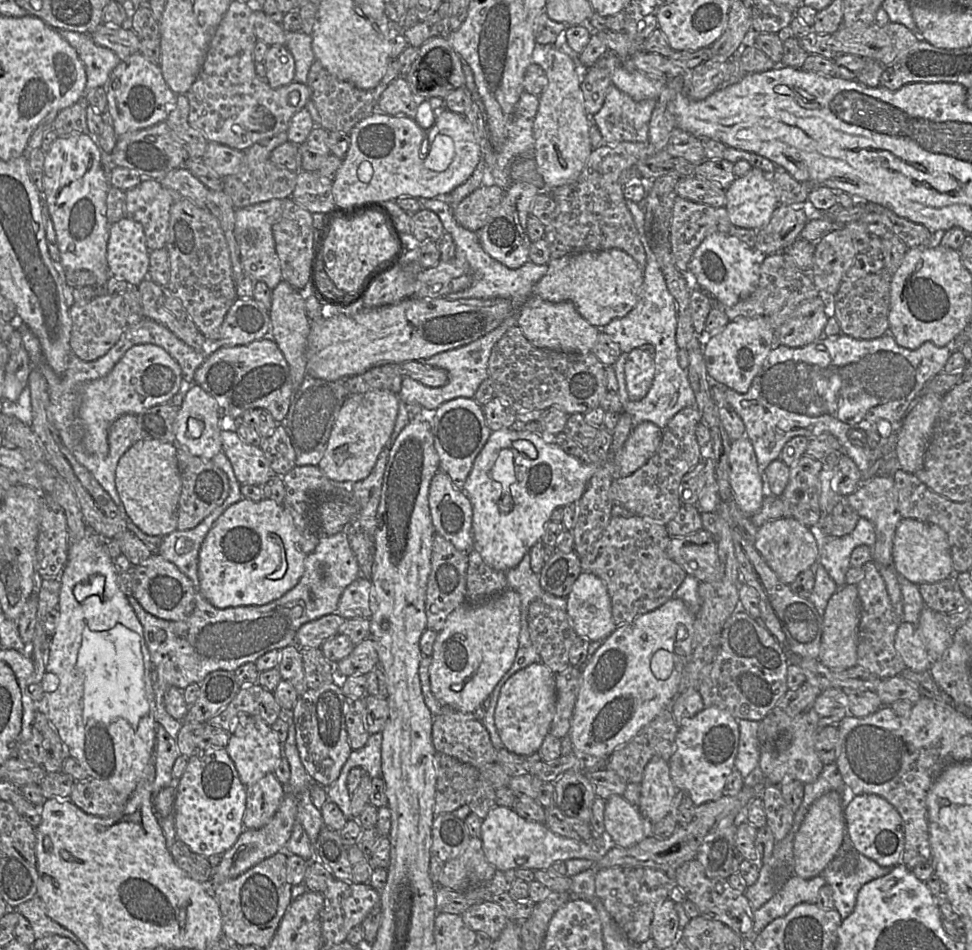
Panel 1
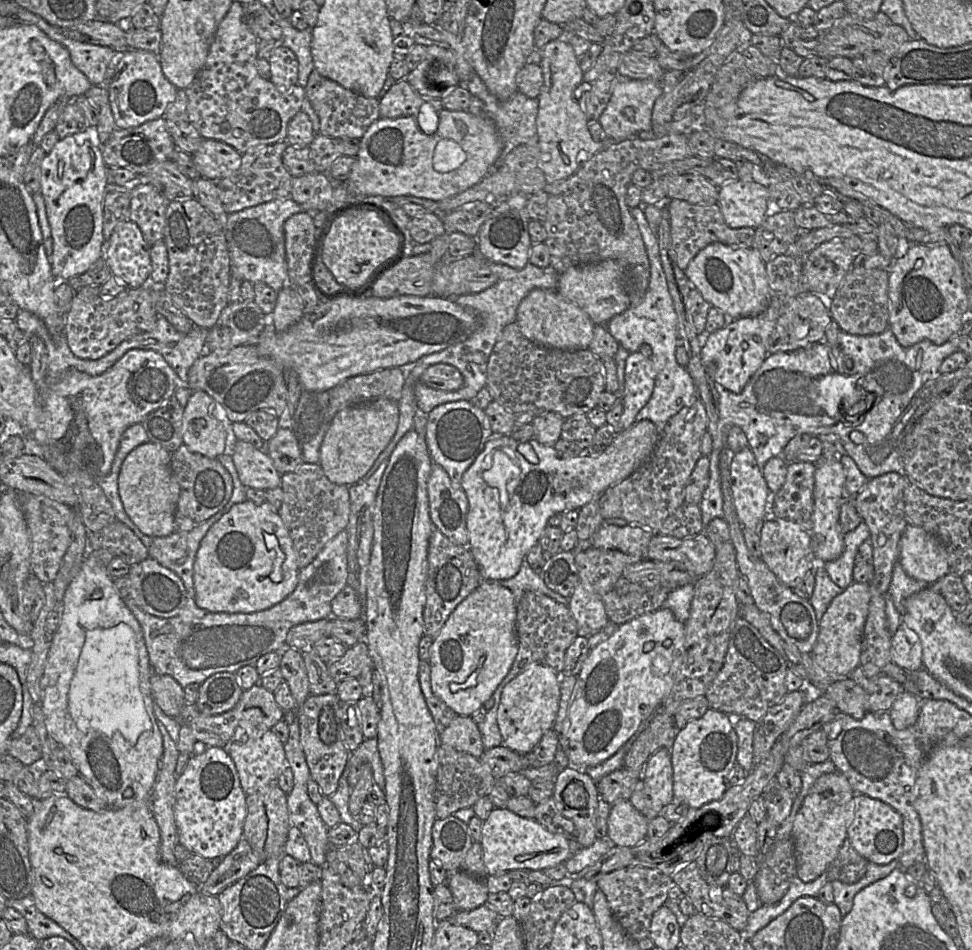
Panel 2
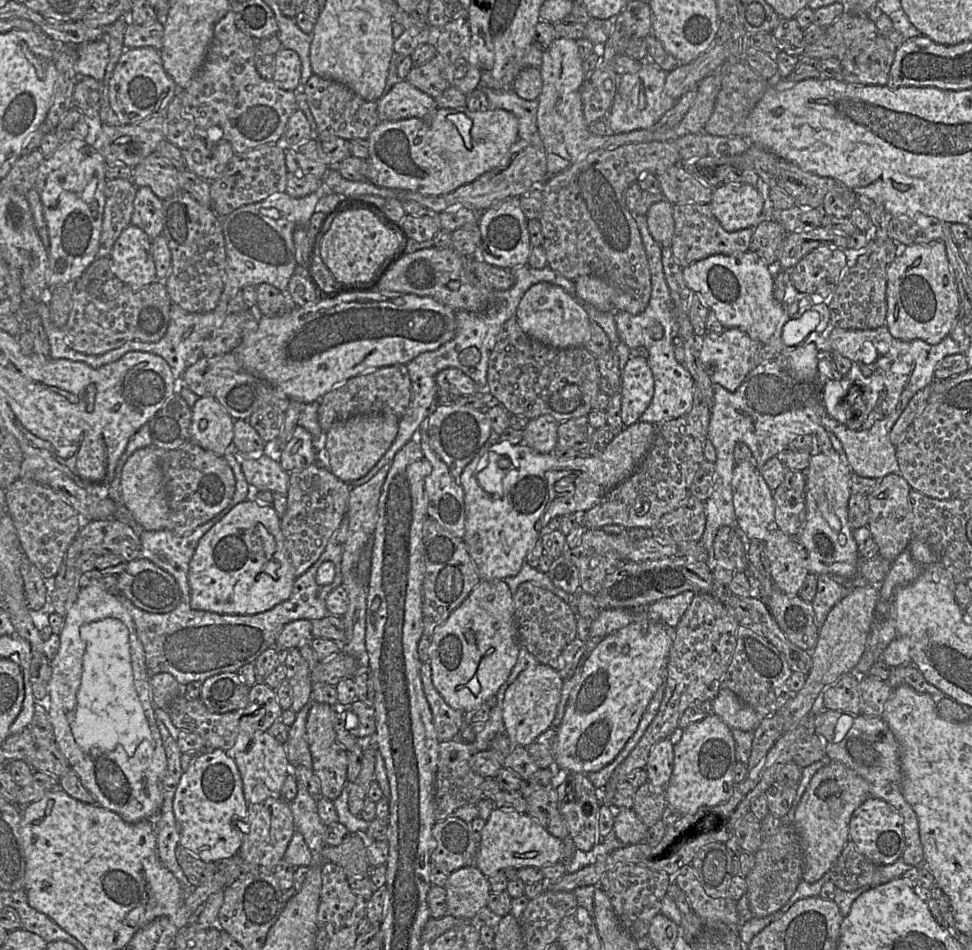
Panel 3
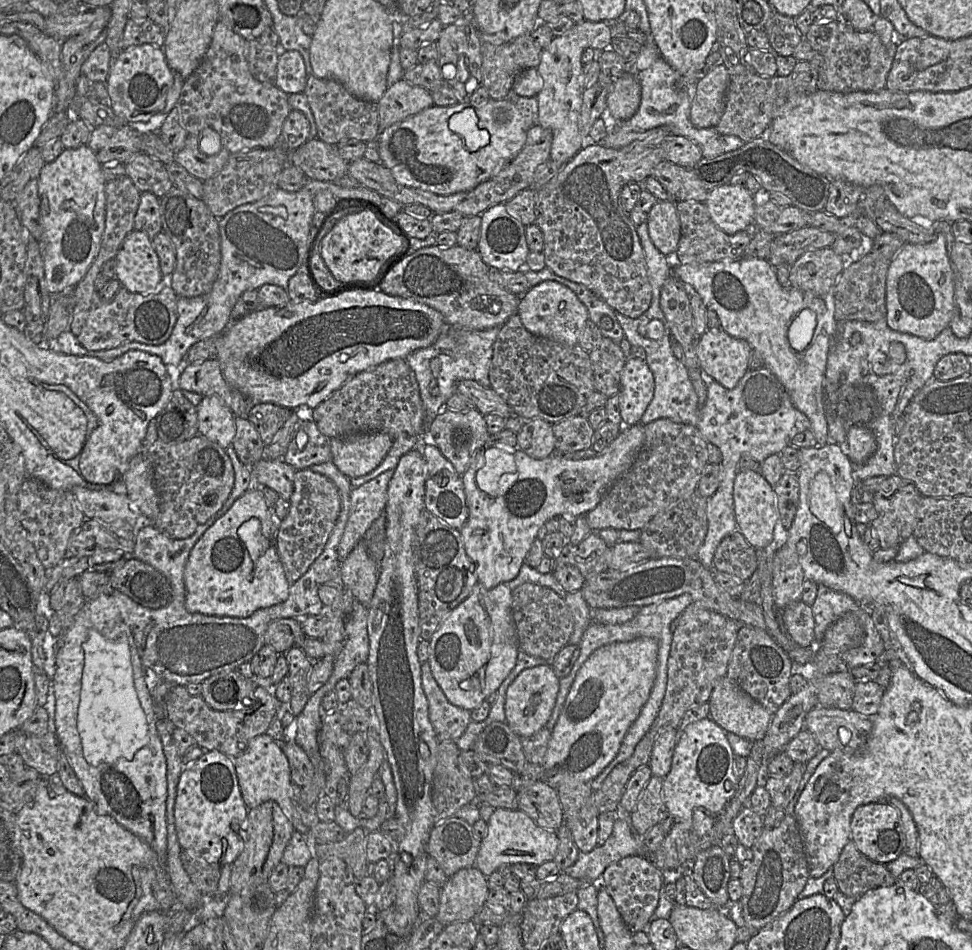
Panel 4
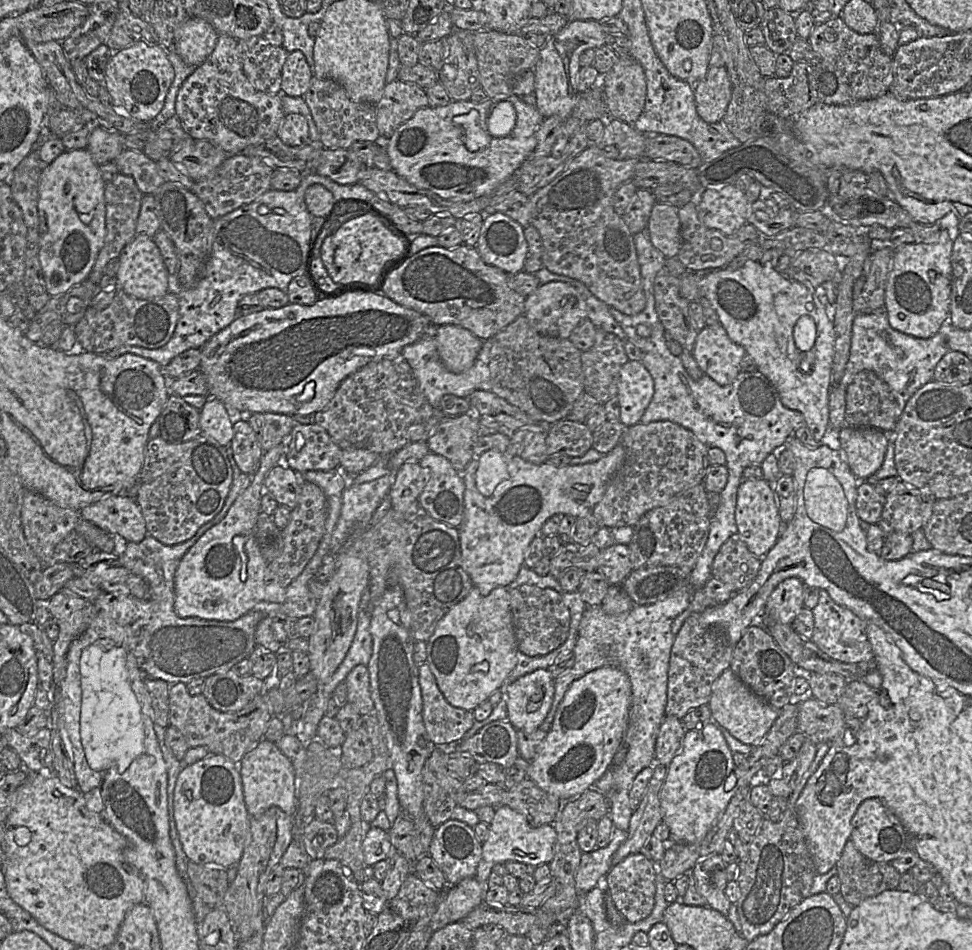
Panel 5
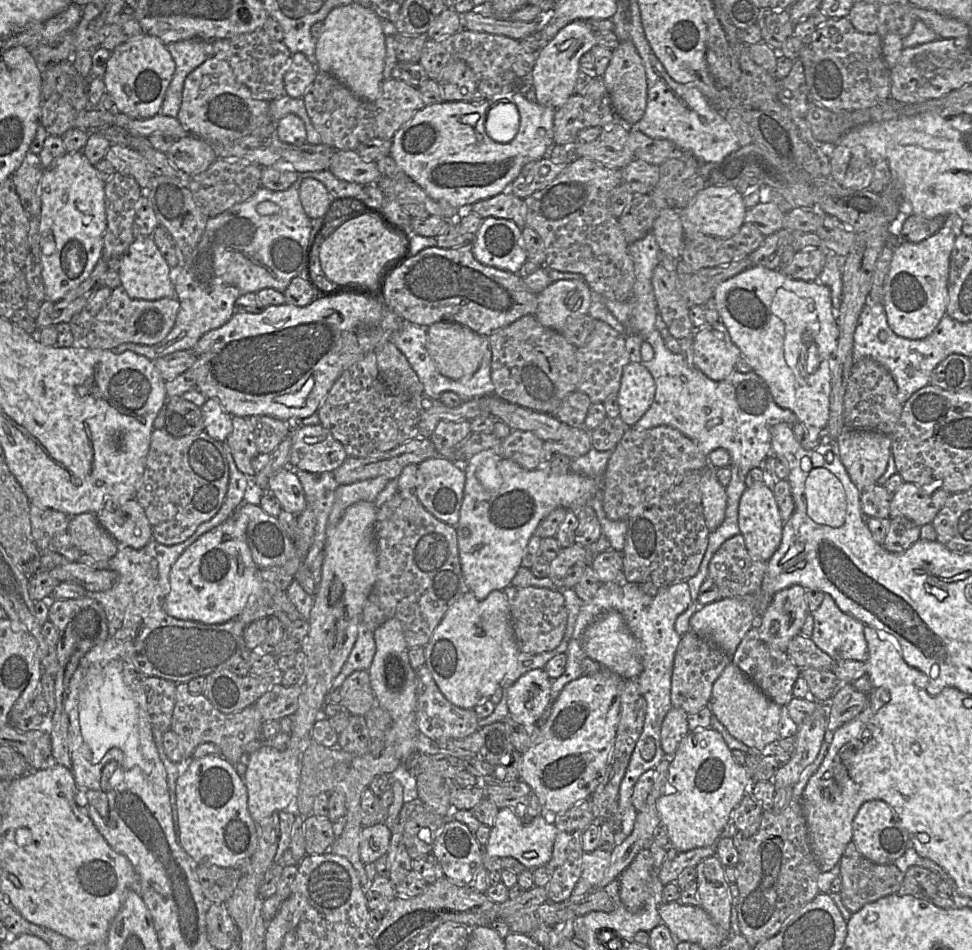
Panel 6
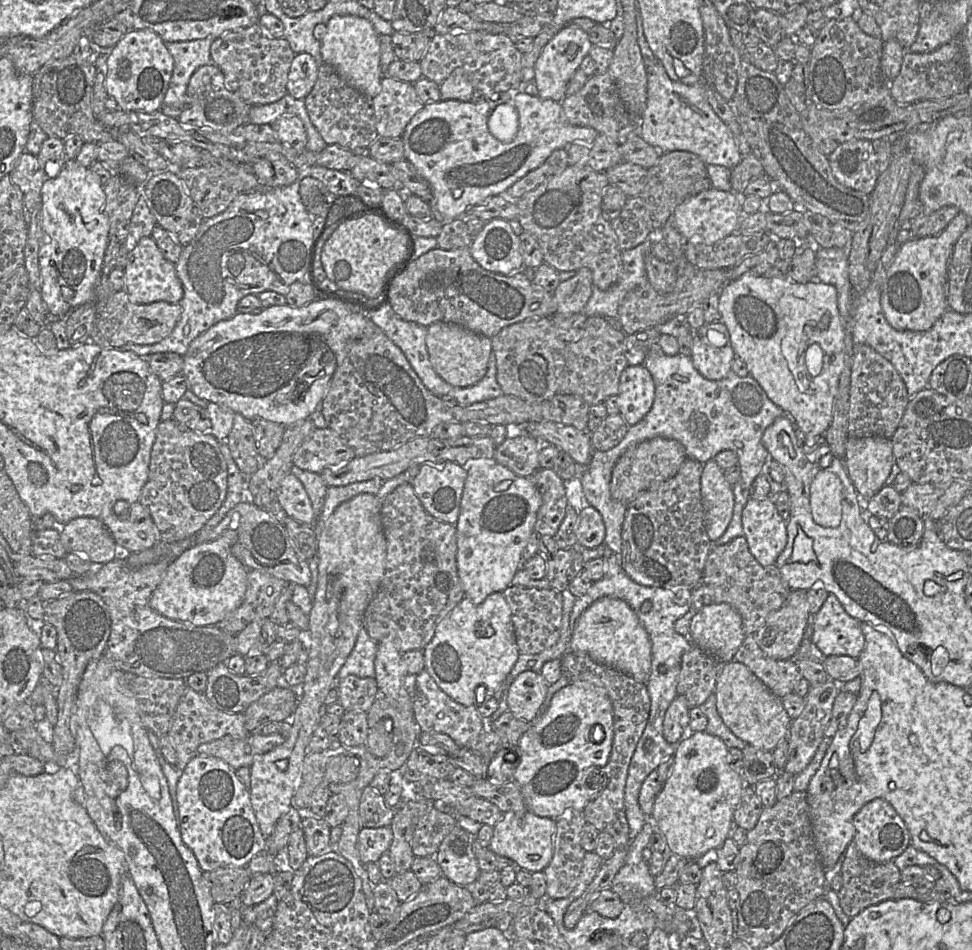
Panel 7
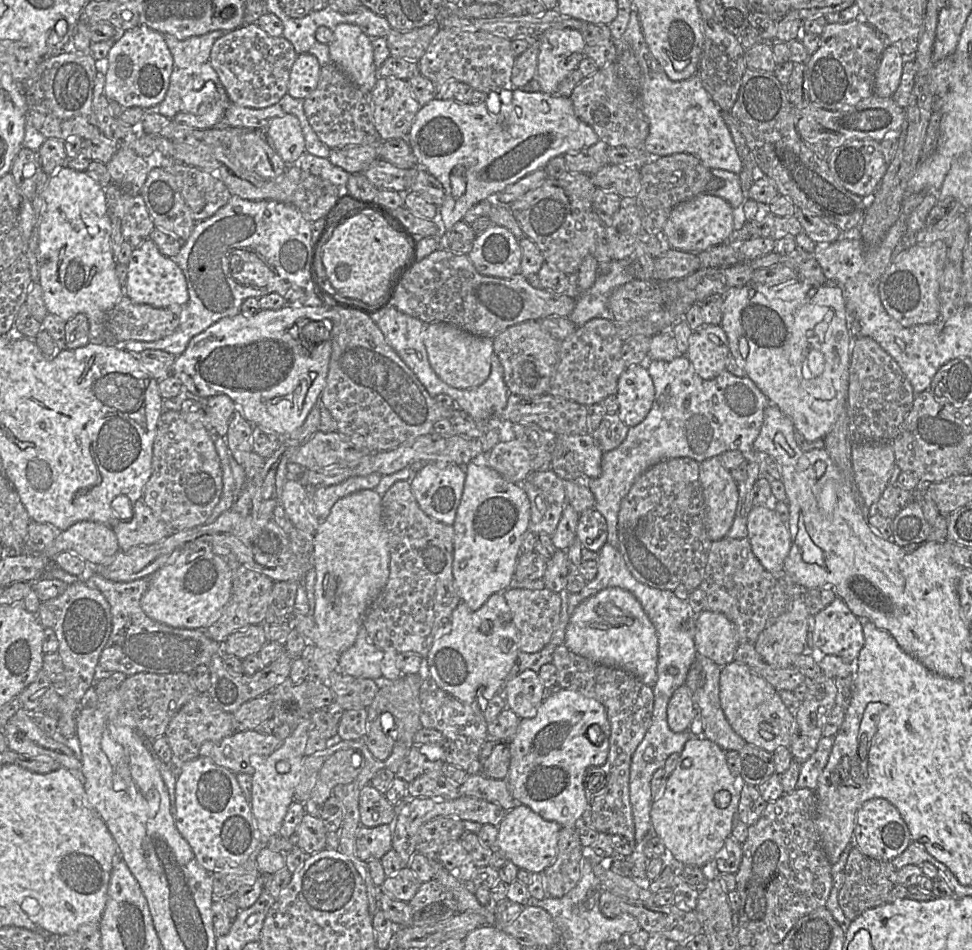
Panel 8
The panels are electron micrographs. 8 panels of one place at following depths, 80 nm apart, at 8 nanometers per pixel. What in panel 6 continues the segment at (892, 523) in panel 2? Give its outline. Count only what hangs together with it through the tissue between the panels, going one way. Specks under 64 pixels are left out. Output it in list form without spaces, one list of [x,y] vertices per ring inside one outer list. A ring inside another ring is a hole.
[[[904,482],[893,493],[890,518],[902,516],[922,527],[932,523],[950,495],[943,489],[926,493],[921,486]]]

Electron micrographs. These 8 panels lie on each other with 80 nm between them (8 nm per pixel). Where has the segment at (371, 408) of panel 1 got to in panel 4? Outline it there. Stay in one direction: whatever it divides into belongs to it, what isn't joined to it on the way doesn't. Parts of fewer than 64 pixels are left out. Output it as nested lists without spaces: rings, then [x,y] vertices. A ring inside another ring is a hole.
[[[360,433],[330,439],[331,461],[349,479],[364,476],[386,456],[393,439],[385,433]]]

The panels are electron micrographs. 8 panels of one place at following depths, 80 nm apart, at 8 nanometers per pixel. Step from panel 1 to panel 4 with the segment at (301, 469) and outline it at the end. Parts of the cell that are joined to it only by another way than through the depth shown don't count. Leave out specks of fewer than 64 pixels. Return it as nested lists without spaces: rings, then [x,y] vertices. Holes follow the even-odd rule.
[[[309,468],[296,470],[287,516],[278,521],[276,549],[290,585],[295,583],[322,553],[341,510],[341,496],[336,485]]]

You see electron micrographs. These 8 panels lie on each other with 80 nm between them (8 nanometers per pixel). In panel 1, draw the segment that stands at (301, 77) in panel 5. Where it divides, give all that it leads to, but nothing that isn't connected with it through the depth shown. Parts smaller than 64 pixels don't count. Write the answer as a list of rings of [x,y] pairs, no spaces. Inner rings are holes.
[[[284,44],[269,46],[264,64],[266,81],[273,89],[286,86],[294,81],[295,60]]]

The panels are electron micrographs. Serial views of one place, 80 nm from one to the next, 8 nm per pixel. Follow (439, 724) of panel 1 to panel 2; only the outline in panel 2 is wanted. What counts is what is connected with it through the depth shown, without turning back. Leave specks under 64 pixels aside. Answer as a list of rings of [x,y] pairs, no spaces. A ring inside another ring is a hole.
[[[456,715],[450,724],[438,735],[440,744],[457,751],[467,752],[480,758],[485,748],[478,724],[471,716]]]

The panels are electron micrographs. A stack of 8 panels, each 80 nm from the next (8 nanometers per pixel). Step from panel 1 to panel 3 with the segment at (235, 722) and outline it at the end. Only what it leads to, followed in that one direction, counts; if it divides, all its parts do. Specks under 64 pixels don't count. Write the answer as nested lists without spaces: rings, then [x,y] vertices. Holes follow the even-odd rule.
[[[267,731],[256,732],[246,750],[230,755],[238,767],[243,783],[244,797],[248,804],[257,804],[270,797],[281,797],[283,784],[290,773],[290,764],[284,744]]]

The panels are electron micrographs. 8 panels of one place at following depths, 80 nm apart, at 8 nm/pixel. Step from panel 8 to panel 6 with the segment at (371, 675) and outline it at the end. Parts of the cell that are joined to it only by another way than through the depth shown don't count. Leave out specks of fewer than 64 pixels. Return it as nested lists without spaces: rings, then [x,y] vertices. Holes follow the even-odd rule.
[[[363,621],[358,625],[358,635],[354,646],[340,673],[331,685],[331,691],[339,689],[344,680],[353,672],[366,670],[371,666],[376,651],[373,632]]]

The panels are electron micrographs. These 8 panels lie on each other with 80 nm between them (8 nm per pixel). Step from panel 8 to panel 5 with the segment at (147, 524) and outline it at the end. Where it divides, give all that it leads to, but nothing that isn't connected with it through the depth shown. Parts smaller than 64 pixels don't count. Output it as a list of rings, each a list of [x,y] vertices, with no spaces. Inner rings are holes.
[[[111,495],[81,509],[81,517],[94,523],[99,528],[112,535],[120,535],[127,542],[141,542],[147,529],[141,509],[135,499],[129,496]]]

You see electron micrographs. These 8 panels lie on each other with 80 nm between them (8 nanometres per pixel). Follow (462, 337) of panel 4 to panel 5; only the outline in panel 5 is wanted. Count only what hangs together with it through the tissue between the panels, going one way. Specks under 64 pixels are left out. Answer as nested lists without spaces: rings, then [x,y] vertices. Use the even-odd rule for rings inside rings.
[[[433,327],[428,334],[425,334],[416,342],[405,346],[401,351],[401,355],[411,366],[419,387],[428,402],[433,407],[440,408],[440,401],[444,395],[452,394],[466,398],[475,390],[492,390],[489,369],[490,349],[491,339],[483,340],[482,347],[473,366],[463,373],[452,373],[446,369],[439,357],[435,338],[435,327]]]

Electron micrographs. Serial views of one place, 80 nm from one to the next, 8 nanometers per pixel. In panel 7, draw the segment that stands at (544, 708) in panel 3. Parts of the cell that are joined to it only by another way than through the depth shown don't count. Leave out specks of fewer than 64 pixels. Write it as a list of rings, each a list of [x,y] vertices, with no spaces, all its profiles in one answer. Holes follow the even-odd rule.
[[[532,670],[520,673],[508,690],[509,711],[518,719],[533,722],[538,716],[549,686],[541,673]]]

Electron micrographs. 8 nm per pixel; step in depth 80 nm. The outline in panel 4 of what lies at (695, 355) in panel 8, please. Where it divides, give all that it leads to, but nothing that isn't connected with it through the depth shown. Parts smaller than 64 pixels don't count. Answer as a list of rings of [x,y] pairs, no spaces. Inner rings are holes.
[[[722,328],[707,329],[696,349],[702,372],[728,389],[735,388],[749,370],[752,352],[747,341],[732,337]]]

